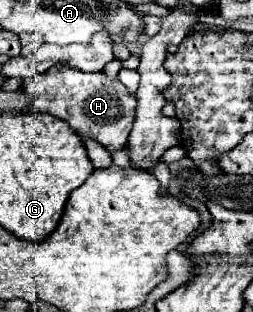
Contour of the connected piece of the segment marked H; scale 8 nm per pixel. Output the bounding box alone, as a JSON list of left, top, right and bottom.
[24,68,136,154]

